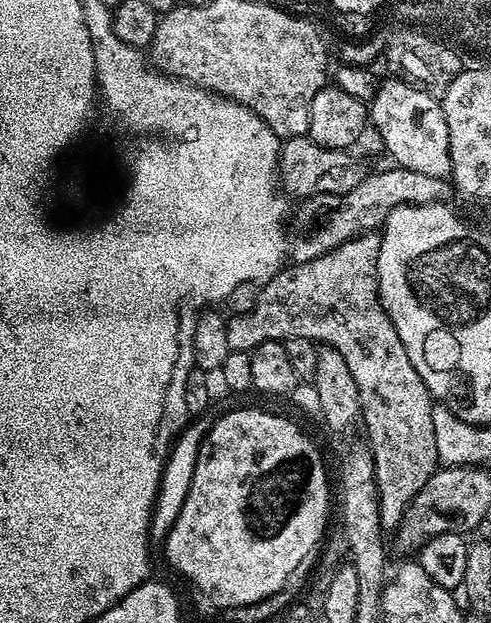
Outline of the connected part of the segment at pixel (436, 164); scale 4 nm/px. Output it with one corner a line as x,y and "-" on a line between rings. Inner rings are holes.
387,78
369,101
369,120
379,131
387,152
401,168
417,170
417,174
446,177
451,171
449,126
445,122
442,103
427,92
409,86
403,80

